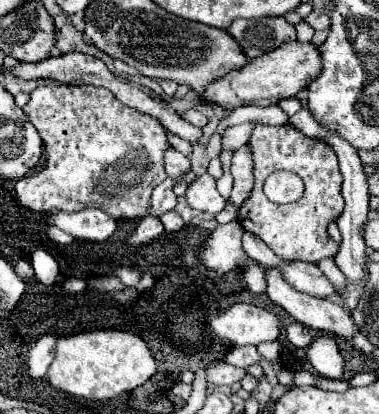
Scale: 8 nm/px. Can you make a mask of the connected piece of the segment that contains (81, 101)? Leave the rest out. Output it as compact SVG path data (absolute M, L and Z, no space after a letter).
M38 86L36 90L32 90L28 104L22 108L26 112L26 116L30 118L30 122L34 124L34 128L38 130L38 134L42 136L48 160L46 160L46 168L26 176L22 180L16 182L16 194L18 194L18 202L34 212L80 212L84 208L102 208L108 216L112 218L144 218L148 216L148 208L150 208L150 198L152 198L152 190L166 178L166 170L164 170L164 148L168 148L168 140L166 140L166 132L160 126L160 122L144 112L132 110L128 106L124 106L110 90L106 88L98 88L98 86Z

